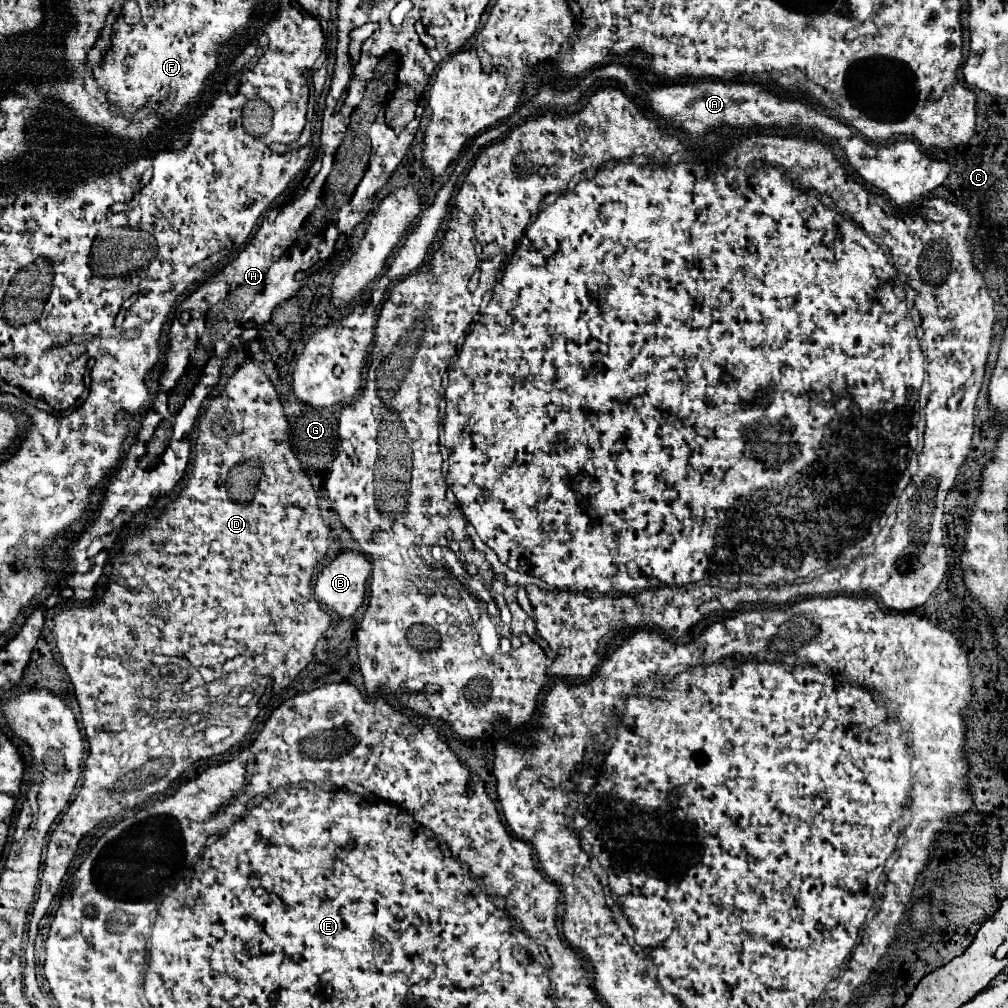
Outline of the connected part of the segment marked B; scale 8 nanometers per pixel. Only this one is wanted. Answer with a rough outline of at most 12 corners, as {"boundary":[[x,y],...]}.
{"boundary":[[342,550],[316,578],[316,598],[342,618],[362,606],[372,564]]}

